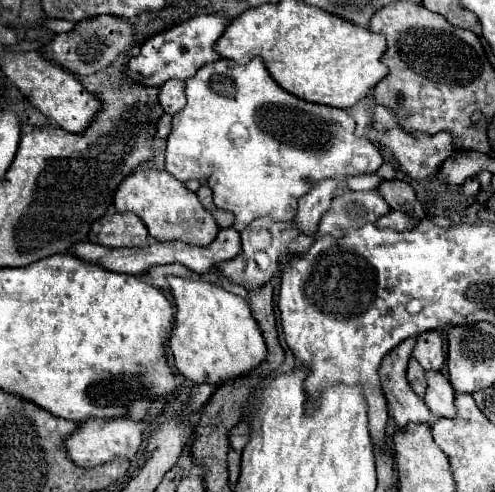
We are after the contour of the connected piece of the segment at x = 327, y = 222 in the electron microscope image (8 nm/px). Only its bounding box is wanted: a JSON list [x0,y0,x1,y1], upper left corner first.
[318,191,390,235]

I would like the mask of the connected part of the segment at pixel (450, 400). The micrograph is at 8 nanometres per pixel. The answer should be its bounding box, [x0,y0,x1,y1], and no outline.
[426,371,454,417]

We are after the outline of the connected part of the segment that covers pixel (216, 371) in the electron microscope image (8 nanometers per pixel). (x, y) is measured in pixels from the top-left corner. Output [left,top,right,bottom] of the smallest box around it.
[168,277,266,387]

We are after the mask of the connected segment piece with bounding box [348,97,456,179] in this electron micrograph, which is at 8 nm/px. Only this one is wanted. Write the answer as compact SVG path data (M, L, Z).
M364 97L360 99L354 107L348 109L348 115L354 117L356 121L356 137L364 137L372 143L378 143L380 149L388 151L392 157L392 163L398 165L398 171L404 171L410 179L426 179L430 177L454 151L454 143L452 143L452 133L436 133L436 135L428 135L428 133L408 133L402 129L402 119L404 119L404 111L394 111L386 105L374 105L374 111L368 111L370 99Z

